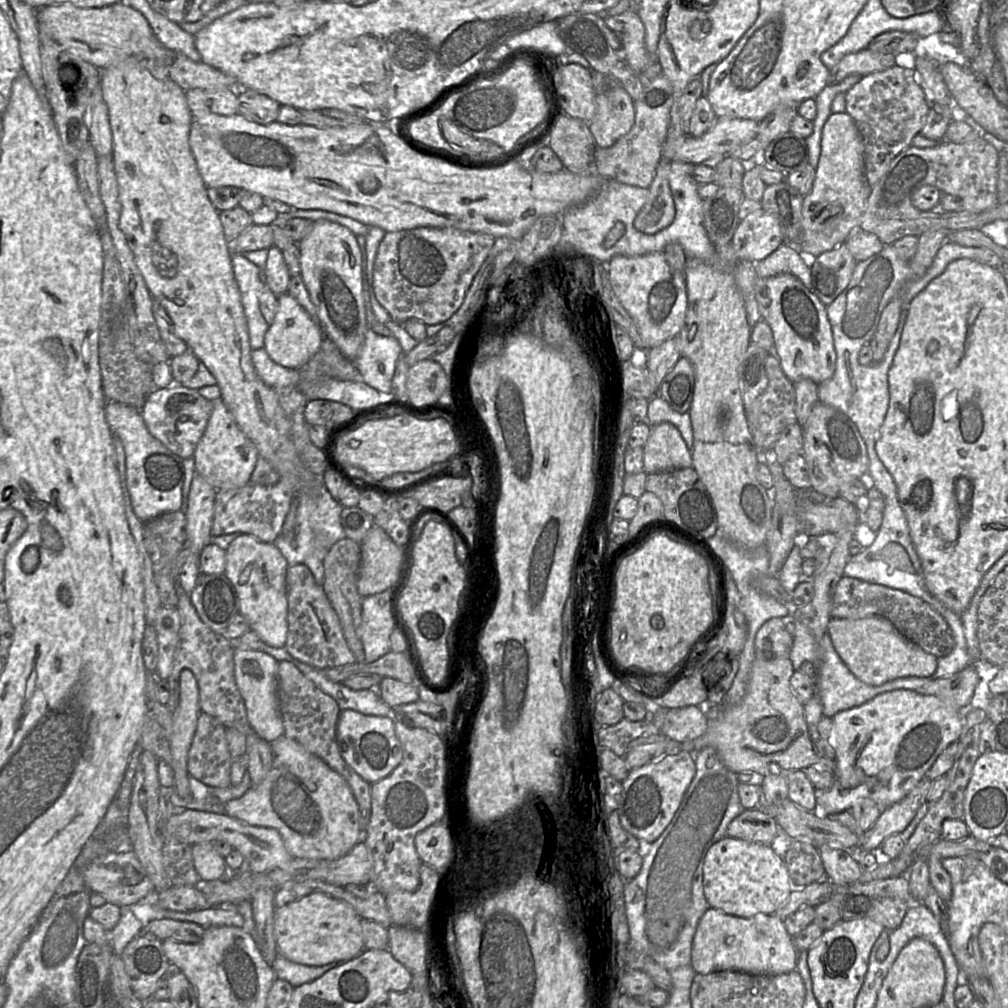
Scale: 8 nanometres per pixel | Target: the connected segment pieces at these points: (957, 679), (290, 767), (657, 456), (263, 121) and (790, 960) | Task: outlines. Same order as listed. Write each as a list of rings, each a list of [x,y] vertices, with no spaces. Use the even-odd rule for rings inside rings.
[[[971,664],[949,678],[931,681],[915,691],[924,695],[934,695],[959,710],[970,703],[978,683],[977,668]]]
[[[284,735],[270,743],[270,748],[272,753],[272,766],[265,779],[258,785],[251,785],[242,797],[228,801],[225,804],[225,814],[251,826],[275,829],[280,834],[287,851],[292,857],[315,860],[334,860],[346,855],[362,839],[363,828],[361,828],[361,816],[359,815],[358,804],[345,779],[331,769],[323,760],[307,752],[298,742]]]
[[[670,422],[651,427],[644,449],[647,474],[692,467],[692,453],[680,431]]]
[[[253,89],[237,90],[238,113],[246,119],[261,125],[267,125],[276,121],[280,104]]]
[[[709,907],[699,920],[694,935],[691,965],[698,974],[729,970],[779,975],[796,970],[797,950],[784,919],[776,914],[743,918]]]

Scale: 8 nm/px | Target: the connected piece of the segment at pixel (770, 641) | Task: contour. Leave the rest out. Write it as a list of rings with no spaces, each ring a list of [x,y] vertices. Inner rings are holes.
[[[772,618],[761,626],[754,641],[755,659],[773,661],[789,658],[793,636],[786,628],[786,620]]]

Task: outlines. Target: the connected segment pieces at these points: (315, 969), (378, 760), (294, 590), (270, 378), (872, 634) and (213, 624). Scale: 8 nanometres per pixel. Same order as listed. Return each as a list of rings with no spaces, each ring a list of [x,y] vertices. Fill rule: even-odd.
[[[278,954],[272,963],[272,968],[278,979],[288,981],[295,988],[321,977],[324,973],[340,964],[342,963],[308,966],[292,962]]]
[[[343,710],[336,726],[336,739],[344,761],[369,784],[387,777],[403,759],[392,717],[368,716],[354,710]]]
[[[304,564],[288,566],[286,575],[288,600],[288,632],[285,648],[299,661],[325,670],[353,664],[356,659],[344,637],[339,618],[331,606],[323,586],[317,584]]]
[[[264,348],[251,350],[251,360],[259,378],[272,388],[296,386],[299,371],[274,362]]]
[[[831,618],[828,634],[833,646],[849,670],[862,682],[880,686],[902,677],[929,677],[938,666],[937,657],[905,638],[887,618]]]
[[[201,572],[189,597],[202,622],[219,634],[224,634],[239,613],[236,590],[224,573]]]

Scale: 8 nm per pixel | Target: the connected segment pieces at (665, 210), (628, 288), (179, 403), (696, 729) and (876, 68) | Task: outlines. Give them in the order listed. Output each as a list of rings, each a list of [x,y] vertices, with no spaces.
[[[662,156],[643,207],[634,219],[637,230],[654,234],[668,227],[675,219],[675,205],[669,184],[671,161]]]
[[[664,251],[635,257],[616,255],[608,262],[608,278],[620,303],[636,323],[644,349],[679,334],[688,308],[686,279],[684,273],[669,265]]]
[[[175,384],[155,388],[148,396],[140,414],[149,433],[181,459],[192,457],[211,416],[213,402],[202,397],[197,390]]]
[[[696,705],[671,708],[666,714],[661,733],[677,742],[687,742],[703,735],[708,718]]]
[[[868,48],[847,54],[830,70],[830,83],[839,83],[851,75],[865,76],[884,71],[895,65],[895,58],[893,54],[879,53]]]

